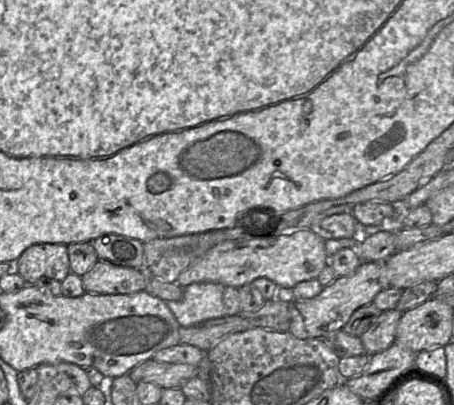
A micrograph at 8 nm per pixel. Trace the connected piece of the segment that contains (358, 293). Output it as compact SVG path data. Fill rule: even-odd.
M362 261L355 272L349 276L337 277L317 296L291 302L291 324L288 332L297 338L308 339L323 338L341 330L358 308L372 303L375 296L383 290L380 283L382 267L383 262Z

